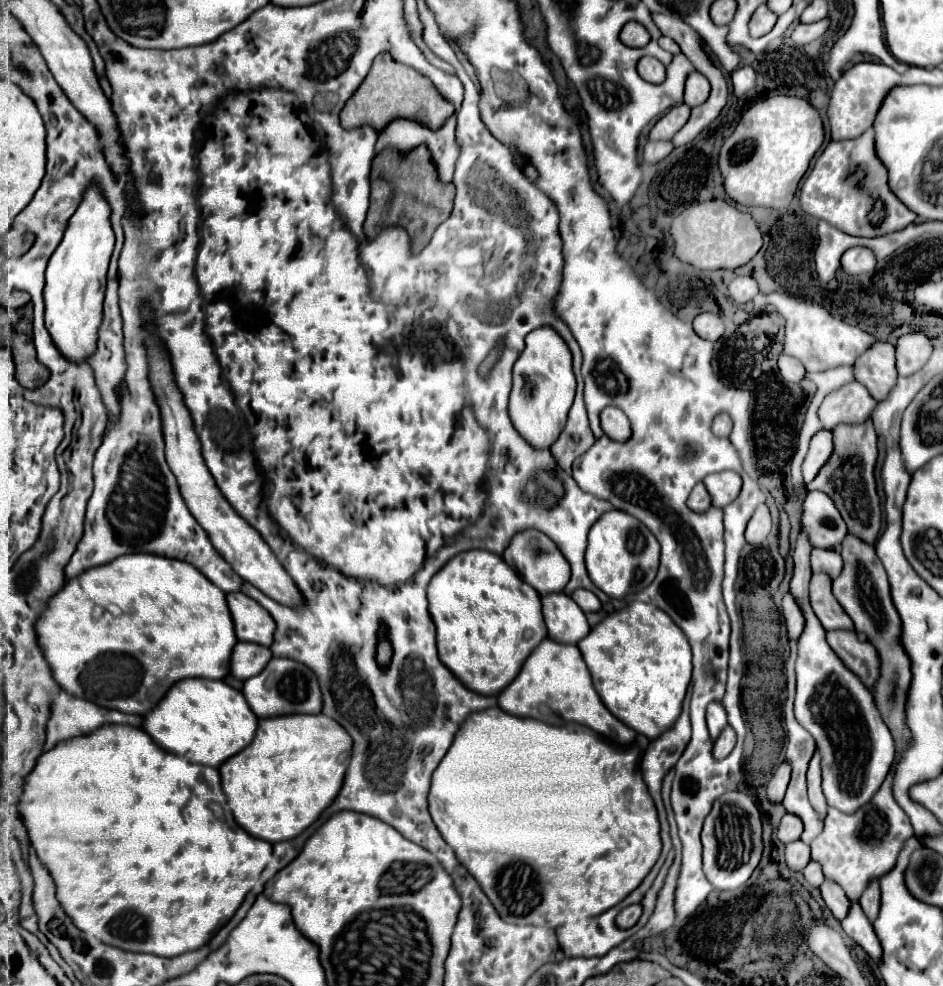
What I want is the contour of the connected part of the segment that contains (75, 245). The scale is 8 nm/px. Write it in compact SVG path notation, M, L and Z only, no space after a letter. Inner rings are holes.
M96 186L88 188L78 210L68 222L64 238L52 254L46 268L44 320L58 352L72 364L86 362L98 346L98 328L102 324L102 306L106 292L108 260L114 248L110 226L110 208Z

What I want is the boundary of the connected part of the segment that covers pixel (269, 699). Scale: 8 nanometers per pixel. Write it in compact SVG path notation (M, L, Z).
M272 658L264 672L244 682L242 692L258 718L282 714L318 714L322 708L322 694L314 672L304 664L288 658Z

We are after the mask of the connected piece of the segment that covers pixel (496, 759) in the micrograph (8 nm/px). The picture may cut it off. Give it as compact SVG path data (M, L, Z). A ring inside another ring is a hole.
M488 708L484 712L472 712L468 720L460 726L460 732L456 732L456 738L452 742L450 752L442 758L438 764L434 776L432 776L432 788L428 796L430 804L430 816L442 834L442 838L448 842L448 846L456 852L456 858L460 864L476 878L484 894L490 898L492 906L500 914L504 922L510 924L530 924L530 926L546 926L546 928L558 928L568 922L576 922L580 918L598 916L606 912L608 908L616 906L620 900L624 900L638 884L644 880L644 876L650 872L650 868L656 864L662 844L660 844L660 824L658 824L658 812L656 806L648 794L648 788L642 782L640 774L640 748L614 748L608 742L604 742L594 730L570 724L564 728L548 726L534 718L518 718L502 708Z

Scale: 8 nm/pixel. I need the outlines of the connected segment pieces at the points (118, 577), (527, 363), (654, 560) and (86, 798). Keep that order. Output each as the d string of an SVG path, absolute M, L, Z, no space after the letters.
M124 554L110 564L104 566L94 566L82 572L76 578L70 578L60 592L56 592L48 602L44 612L34 624L34 632L38 636L38 644L46 656L46 662L52 668L54 680L72 696L90 700L102 708L114 708L126 714L140 714L144 716L150 712L166 694L166 688L170 688L174 682L182 678L212 678L212 680L222 680L228 674L228 656L232 654L232 644L236 644L236 636L232 640L232 618L230 610L226 606L226 594L214 586L198 568L194 568L188 562L166 558L166 556L156 556L156 554Z
M536 328L526 336L526 348L514 364L514 384L508 414L518 434L532 448L550 448L562 428L574 402L576 380L572 374L572 356L566 342L552 328Z
M610 510L590 528L586 548L586 568L592 582L610 598L624 598L652 584L660 566L660 544L656 536L632 514Z
M104 724L84 736L76 738L66 738L58 742L52 750L44 752L36 766L30 770L30 774L24 778L22 794L18 796L18 810L22 812L24 826L30 838L30 844L42 862L42 866L50 872L56 892L58 892L58 902L62 904L64 912L70 916L76 928L80 928L86 934L96 936L104 944L128 950L128 952L144 952L144 954L156 954L164 958L172 958L176 954L190 952L192 948L204 946L216 932L218 924L226 918L230 920L236 912L236 908L242 904L244 896L250 892L254 880L262 874L266 868L270 854L272 854L272 844L252 838L240 824L236 824L234 816L226 812L224 804L224 794L220 786L220 774L216 768L210 766L200 766L186 762L184 758L170 754L162 750L158 744L152 742L152 738L134 726L122 726L122 724Z

